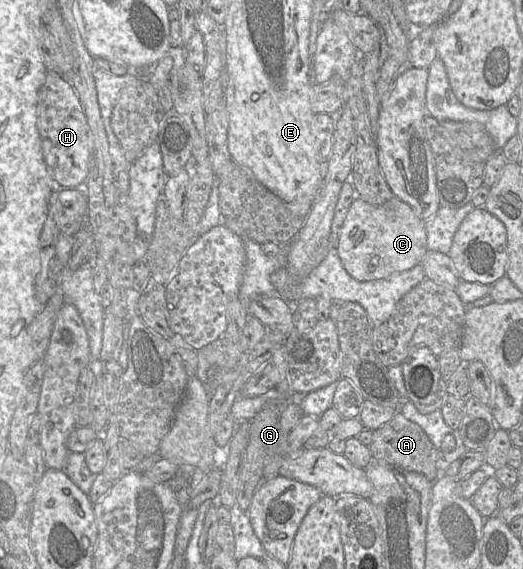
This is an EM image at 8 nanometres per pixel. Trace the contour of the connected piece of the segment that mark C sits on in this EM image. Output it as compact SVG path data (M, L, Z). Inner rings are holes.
M395 196L382 205L355 199L342 225L336 250L344 268L354 279L383 279L421 264L427 252L424 221Z

